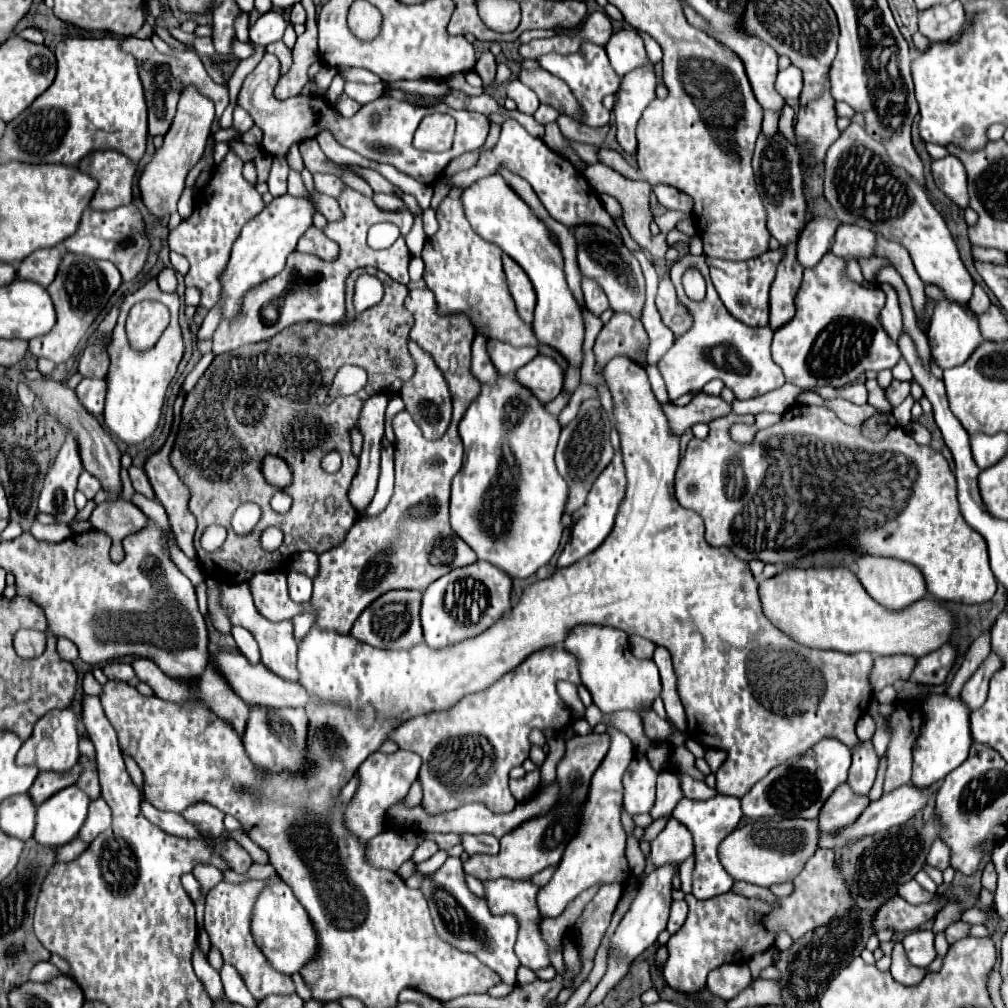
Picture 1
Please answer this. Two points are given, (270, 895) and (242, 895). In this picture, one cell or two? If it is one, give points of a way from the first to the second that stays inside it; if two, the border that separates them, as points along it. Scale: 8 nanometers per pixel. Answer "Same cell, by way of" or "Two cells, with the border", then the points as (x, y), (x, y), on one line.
Two cells, with the border (271, 879), (270, 883), (260, 891), (255, 900), (250, 929), (256, 945), (271, 963), (271, 966), (277, 972), (285, 974)

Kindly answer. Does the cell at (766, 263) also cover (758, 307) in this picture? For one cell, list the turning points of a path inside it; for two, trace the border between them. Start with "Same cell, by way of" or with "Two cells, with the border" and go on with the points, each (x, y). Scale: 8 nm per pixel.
Same cell, by way of (753, 296)

